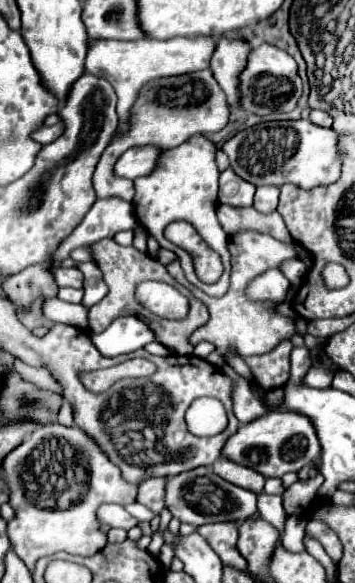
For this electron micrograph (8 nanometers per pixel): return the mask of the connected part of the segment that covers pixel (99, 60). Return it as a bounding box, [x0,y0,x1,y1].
[85,36,215,134]

